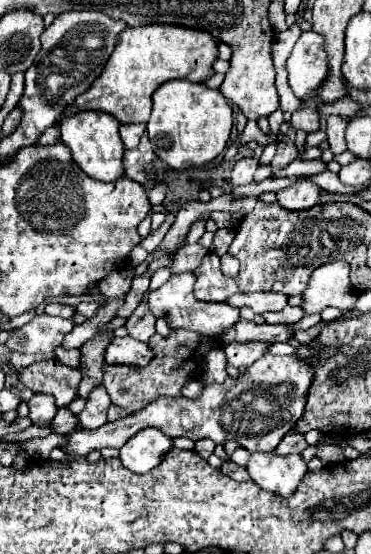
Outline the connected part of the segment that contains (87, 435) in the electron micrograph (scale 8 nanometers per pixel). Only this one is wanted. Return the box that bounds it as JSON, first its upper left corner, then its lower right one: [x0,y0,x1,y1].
[63,356,313,456]

